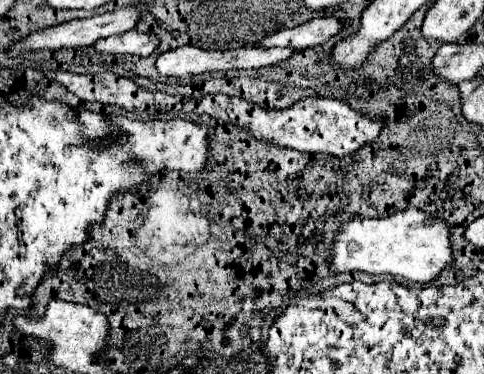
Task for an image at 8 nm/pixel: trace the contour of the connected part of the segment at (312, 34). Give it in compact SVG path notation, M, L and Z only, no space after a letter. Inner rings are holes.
M315 18L307 24L295 26L291 30L279 30L277 34L271 34L259 42L263 48L271 46L289 46L295 50L305 50L317 44L323 44L331 36L335 36L341 30L341 22L335 18Z

